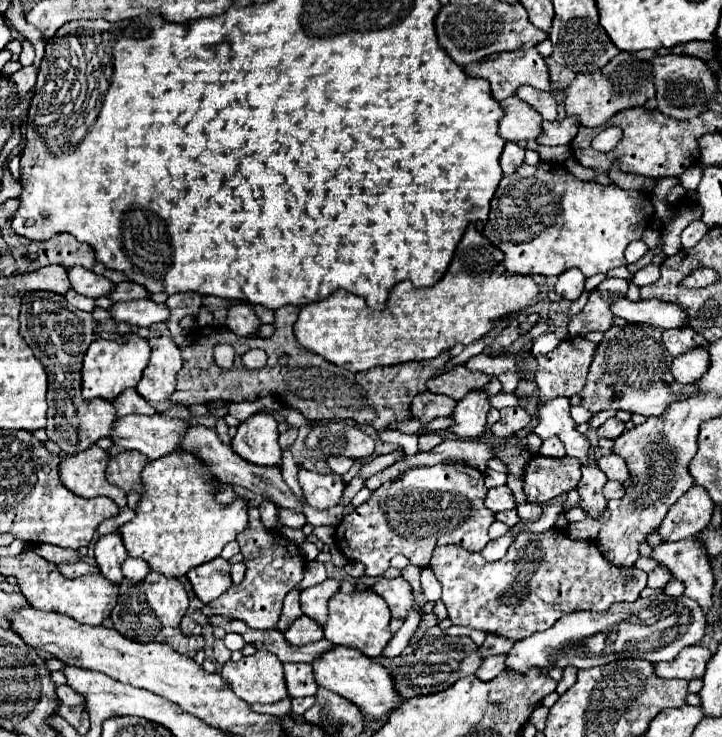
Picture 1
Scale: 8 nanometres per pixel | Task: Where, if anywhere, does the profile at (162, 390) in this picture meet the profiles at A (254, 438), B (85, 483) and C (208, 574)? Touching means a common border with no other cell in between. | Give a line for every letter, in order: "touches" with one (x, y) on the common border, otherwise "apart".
A: apart
B: apart
C: apart

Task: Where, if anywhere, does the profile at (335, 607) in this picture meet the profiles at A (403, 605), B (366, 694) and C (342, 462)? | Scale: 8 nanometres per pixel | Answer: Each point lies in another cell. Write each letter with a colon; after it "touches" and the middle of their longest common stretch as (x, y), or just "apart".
A: touches (383, 599)
B: touches (354, 648)
C: apart

